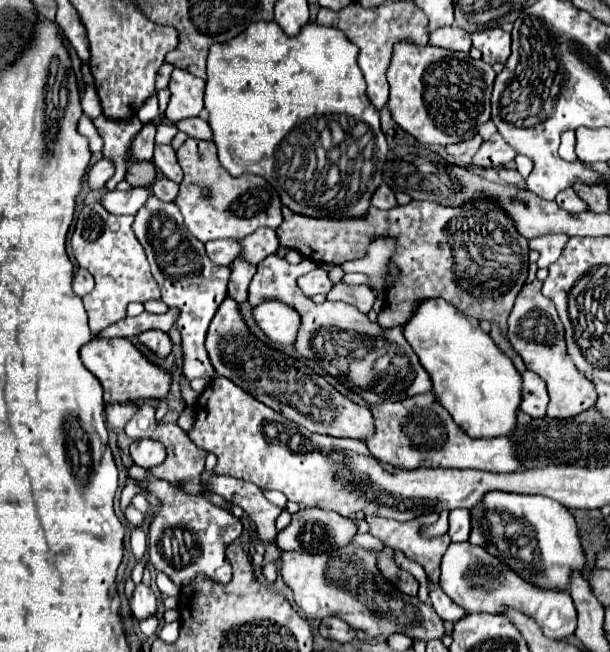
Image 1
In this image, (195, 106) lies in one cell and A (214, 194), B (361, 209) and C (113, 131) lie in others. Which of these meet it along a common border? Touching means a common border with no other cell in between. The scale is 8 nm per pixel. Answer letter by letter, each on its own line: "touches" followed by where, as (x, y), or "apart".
A: apart
B: touches (203, 96)
C: apart

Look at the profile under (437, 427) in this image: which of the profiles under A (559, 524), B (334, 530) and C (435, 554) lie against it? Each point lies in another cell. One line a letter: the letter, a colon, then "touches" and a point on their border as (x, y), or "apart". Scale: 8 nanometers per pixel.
A: apart
B: apart
C: apart

